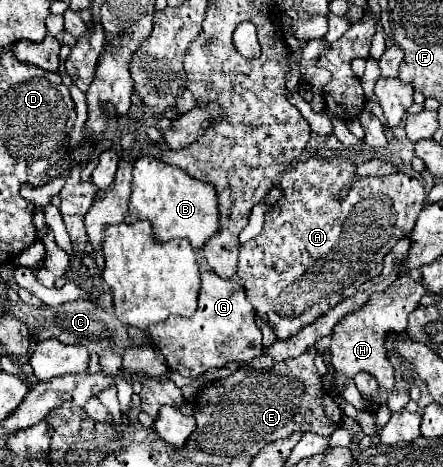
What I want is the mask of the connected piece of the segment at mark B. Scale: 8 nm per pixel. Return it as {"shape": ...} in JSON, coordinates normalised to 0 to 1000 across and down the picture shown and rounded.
{"shape":[[[316,336],[302,349],[302,388],[298,388],[298,422],[289,439],[284,478],[302,478],[316,469],[334,469],[348,486],[348,512],[361,520],[388,512],[424,512],[433,529],[447,537],[460,520],[483,507],[497,490],[497,456],[492,456],[492,422],[488,405],[474,392],[456,392],[433,383],[411,362],[352,345],[348,336]]]}

